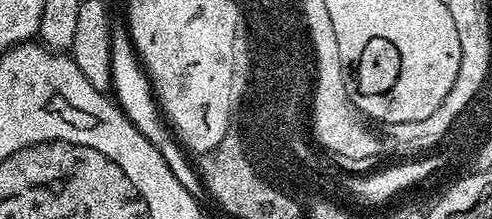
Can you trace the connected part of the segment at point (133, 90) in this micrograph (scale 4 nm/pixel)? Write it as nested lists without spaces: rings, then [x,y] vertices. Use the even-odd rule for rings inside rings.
[[[115,24],[111,27],[111,84],[119,109],[158,148],[165,160],[165,164],[169,164],[173,176],[177,176],[177,180],[181,180],[184,188],[197,200],[202,199],[205,194],[203,179],[200,178],[199,171],[193,165],[192,159],[190,162],[186,158],[188,155],[185,153],[184,147],[173,137],[168,123],[161,117],[161,110],[157,105],[157,99],[151,89],[150,81],[144,67],[141,65],[141,59],[135,49],[135,43],[131,41],[131,36],[126,25],[119,26],[119,24]]]

